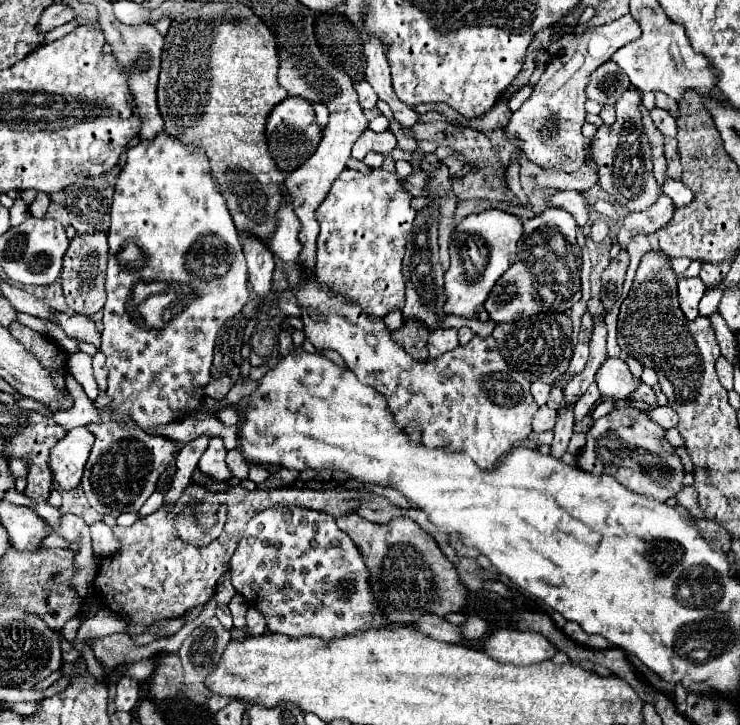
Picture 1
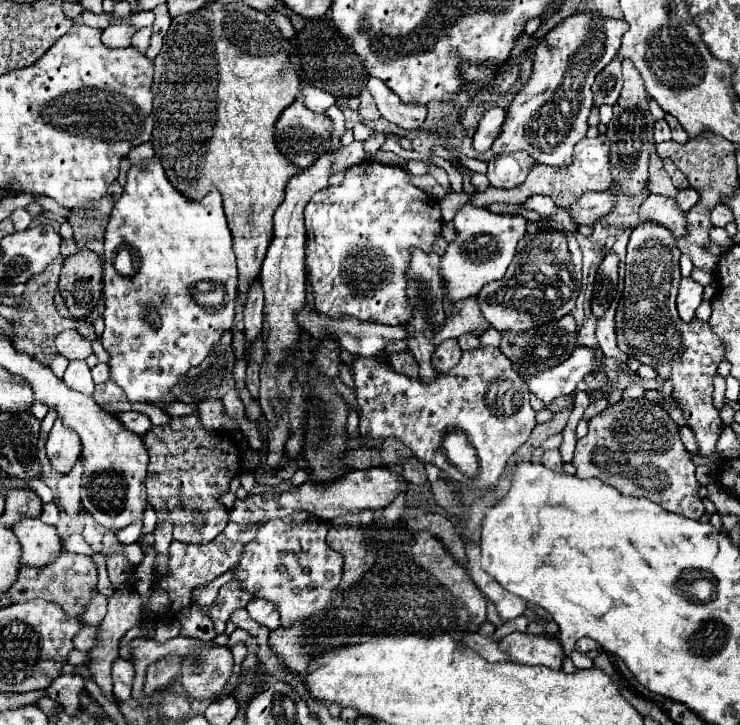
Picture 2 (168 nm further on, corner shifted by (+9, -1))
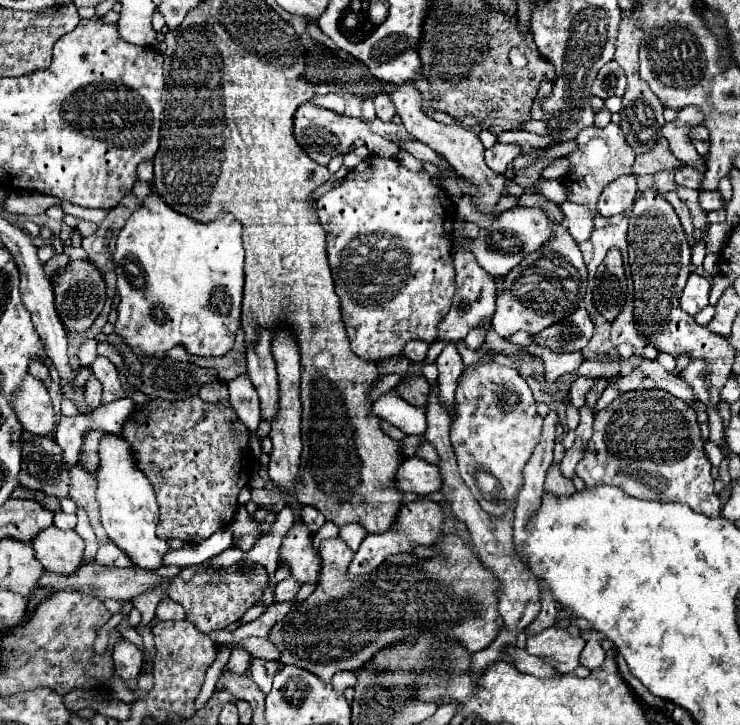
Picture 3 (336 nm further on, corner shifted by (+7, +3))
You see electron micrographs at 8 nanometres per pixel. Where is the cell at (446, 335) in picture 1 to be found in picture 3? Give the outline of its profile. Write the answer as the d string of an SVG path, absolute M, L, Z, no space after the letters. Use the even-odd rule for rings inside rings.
M448 343L448 347L440 353L436 365L438 365L438 399L442 401L442 407L450 411L454 405L456 383L464 369L462 357L458 355L454 343Z

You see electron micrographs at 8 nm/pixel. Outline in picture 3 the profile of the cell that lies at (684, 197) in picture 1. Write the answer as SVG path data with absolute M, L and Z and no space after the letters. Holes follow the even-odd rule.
M710 191L710 193L700 193L700 207L706 209L706 211L716 211L720 207L724 207L724 201L722 201L722 195L720 191Z

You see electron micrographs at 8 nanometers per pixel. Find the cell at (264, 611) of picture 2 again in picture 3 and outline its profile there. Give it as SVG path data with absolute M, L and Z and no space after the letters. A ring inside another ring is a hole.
M288 577L288 579L278 583L278 587L276 587L276 599L278 599L278 603L292 601L298 595L298 591L300 591L300 583L294 581L292 577Z

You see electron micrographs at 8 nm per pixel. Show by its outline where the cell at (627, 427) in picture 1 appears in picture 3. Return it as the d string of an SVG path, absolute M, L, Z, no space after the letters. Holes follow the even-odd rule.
M636 389L616 397L606 409L596 413L594 435L586 449L586 457L578 463L576 475L584 481L588 489L598 485L616 485L628 495L658 503L684 503L690 509L718 517L722 503L714 491L712 465L704 453L704 441L700 437L700 425L696 411L662 389Z

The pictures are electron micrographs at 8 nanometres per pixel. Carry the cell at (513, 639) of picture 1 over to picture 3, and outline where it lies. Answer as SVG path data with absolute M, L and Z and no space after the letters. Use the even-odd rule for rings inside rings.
M550 627L538 635L528 637L526 651L546 663L552 663L562 675L570 675L580 665L580 653L584 645L586 641L582 635L570 635L568 629Z

